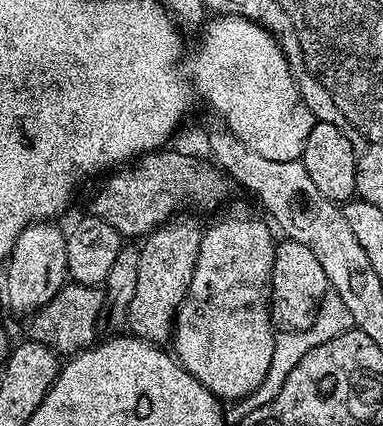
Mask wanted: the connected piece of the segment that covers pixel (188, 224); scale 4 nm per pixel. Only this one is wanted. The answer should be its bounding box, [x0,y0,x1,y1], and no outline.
[127,213,203,345]

